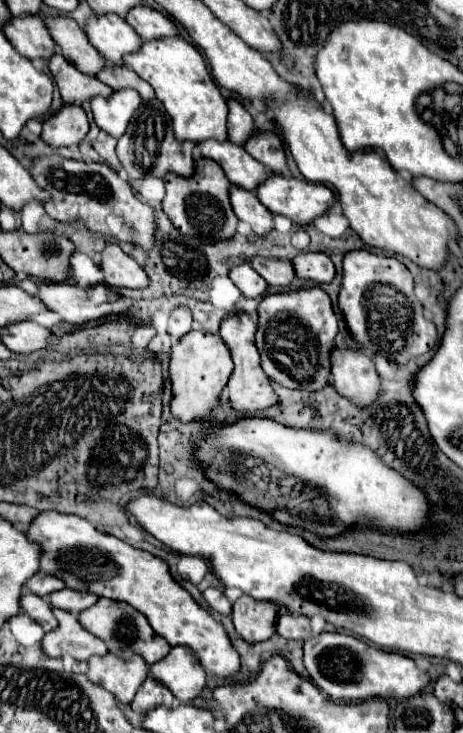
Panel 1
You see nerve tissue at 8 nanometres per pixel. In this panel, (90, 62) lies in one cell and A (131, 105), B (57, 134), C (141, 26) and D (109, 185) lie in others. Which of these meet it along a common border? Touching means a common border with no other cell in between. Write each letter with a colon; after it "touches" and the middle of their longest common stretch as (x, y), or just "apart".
A: apart
B: apart
C: apart
D: apart

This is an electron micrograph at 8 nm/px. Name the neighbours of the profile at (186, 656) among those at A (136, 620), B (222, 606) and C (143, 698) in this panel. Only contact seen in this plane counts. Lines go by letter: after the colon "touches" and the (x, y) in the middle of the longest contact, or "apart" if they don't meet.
A: touches (162, 657)
B: apart
C: touches (164, 686)

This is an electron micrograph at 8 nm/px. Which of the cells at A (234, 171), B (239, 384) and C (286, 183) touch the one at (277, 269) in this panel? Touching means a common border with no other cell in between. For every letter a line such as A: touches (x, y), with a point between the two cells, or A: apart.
A: apart
B: apart
C: apart

